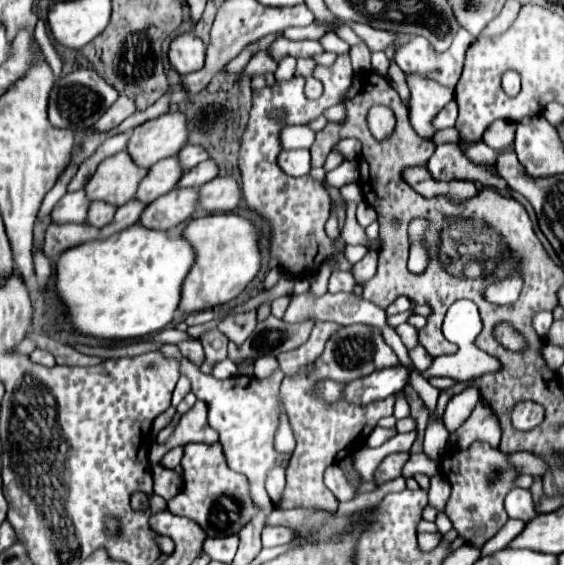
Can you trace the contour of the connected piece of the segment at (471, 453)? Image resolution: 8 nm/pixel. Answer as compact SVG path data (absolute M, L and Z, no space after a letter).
M476 441L467 450L448 450L440 460L440 472L452 486L444 512L452 520L458 536L470 546L482 548L508 520L504 499L514 488L516 478L521 476L508 462L508 455L488 443Z

